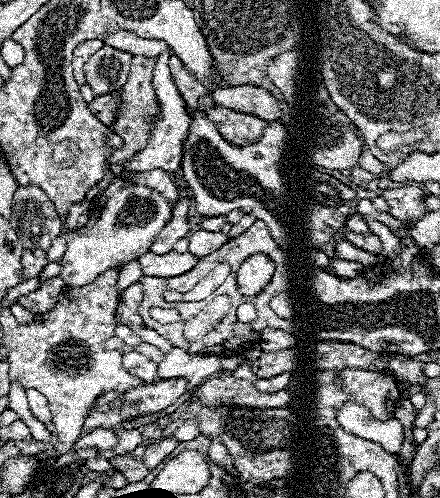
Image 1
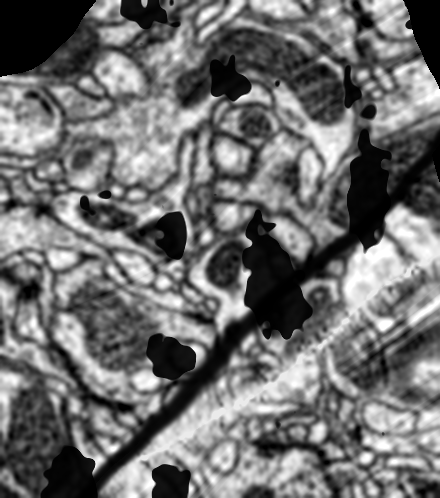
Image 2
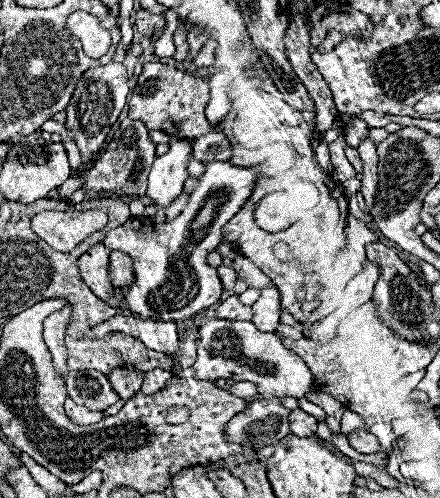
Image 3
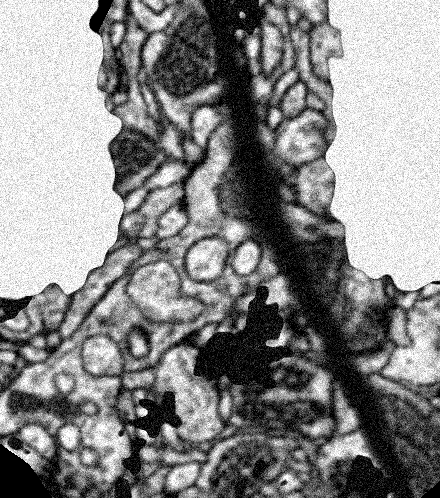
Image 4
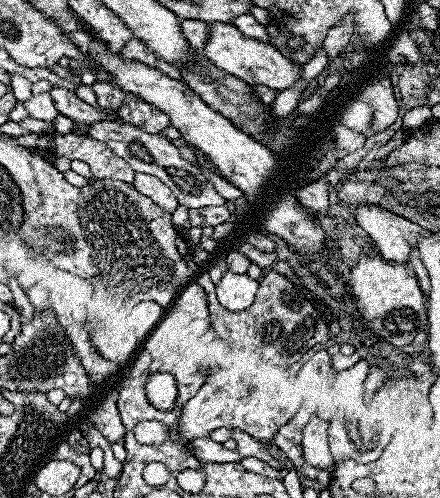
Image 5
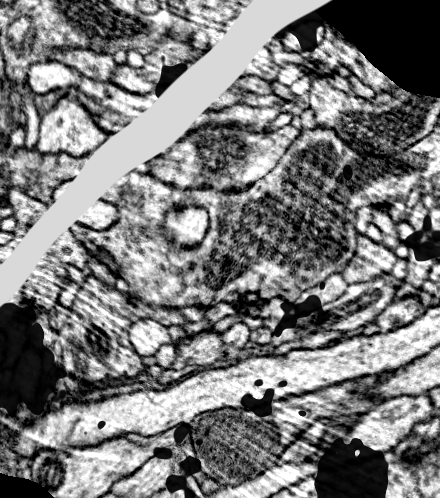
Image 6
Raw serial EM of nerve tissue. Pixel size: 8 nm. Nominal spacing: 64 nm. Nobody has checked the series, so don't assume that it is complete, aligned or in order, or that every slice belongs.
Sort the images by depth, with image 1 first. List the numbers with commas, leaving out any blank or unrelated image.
1, 3, 2, 4, 5, 6

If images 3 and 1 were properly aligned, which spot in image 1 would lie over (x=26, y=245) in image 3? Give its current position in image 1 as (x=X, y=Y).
(x=272, y=33)

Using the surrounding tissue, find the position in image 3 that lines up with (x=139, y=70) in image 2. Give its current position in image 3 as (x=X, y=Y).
(x=166, y=473)

